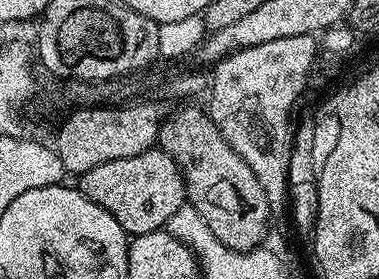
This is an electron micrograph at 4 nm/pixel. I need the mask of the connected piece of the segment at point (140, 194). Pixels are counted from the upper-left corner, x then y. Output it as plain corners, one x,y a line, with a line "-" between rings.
158,147
129,159
100,163
98,167
78,174
77,181
79,192
97,203
97,207
105,207
105,211
109,211
131,237
160,232
187,201
187,188
177,163

